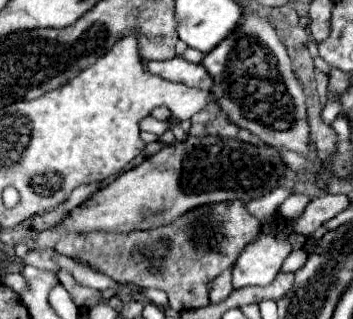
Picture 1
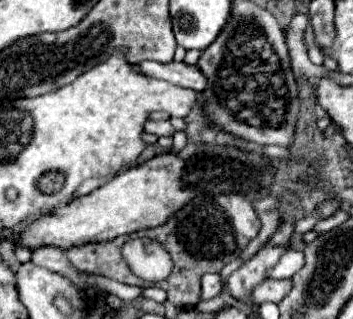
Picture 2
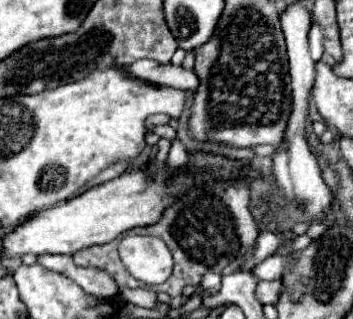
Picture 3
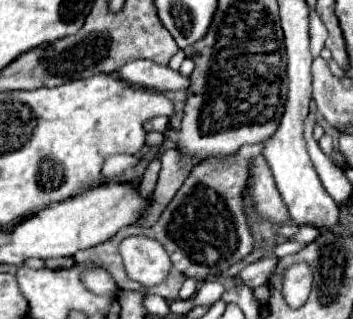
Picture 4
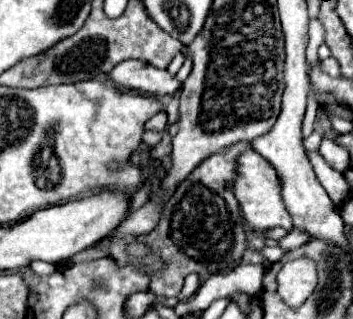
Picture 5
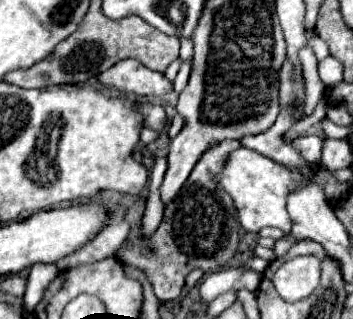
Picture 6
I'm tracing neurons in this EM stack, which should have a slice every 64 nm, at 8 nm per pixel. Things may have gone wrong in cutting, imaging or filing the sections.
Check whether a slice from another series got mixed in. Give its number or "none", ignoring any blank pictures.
none

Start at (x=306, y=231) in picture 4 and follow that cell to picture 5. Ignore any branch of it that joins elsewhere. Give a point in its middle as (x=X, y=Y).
(x=296, y=238)

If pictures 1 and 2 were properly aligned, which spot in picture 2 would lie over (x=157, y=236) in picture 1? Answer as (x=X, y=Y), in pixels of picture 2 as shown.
(x=157, y=236)

